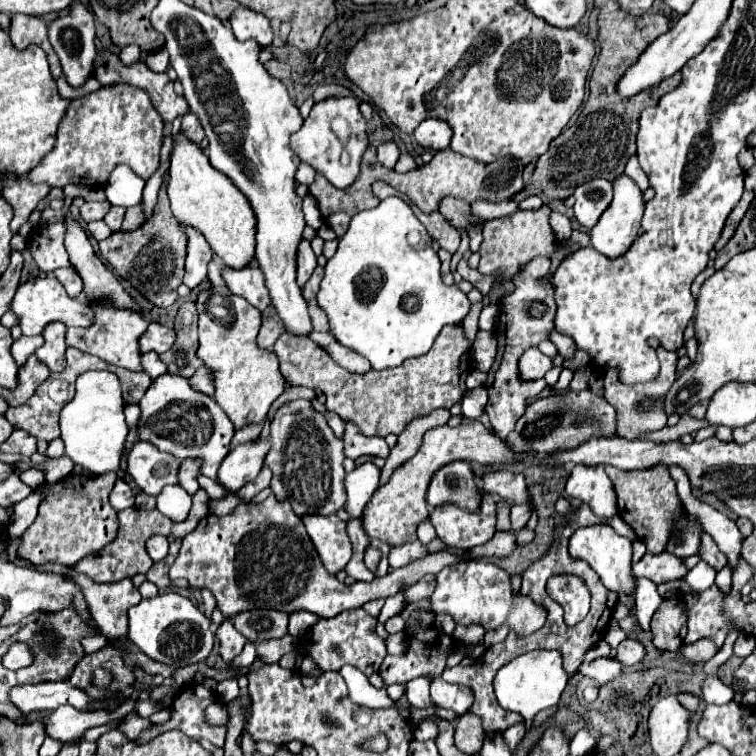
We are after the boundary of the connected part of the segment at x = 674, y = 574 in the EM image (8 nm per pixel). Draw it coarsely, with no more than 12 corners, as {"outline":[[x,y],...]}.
{"outline":[[668,551],[646,553],[632,565],[656,585],[682,579],[688,569]]}

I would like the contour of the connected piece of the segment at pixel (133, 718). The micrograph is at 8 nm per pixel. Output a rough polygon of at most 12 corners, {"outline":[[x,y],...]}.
{"outline":[[128,715],[120,729],[128,739],[136,739],[142,731],[154,727],[142,717]]}

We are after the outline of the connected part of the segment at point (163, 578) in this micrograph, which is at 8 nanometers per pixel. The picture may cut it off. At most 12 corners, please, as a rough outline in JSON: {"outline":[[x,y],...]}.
{"outline":[[178,541],[170,545],[166,559],[154,563],[146,579],[164,587],[188,587],[186,579],[170,581],[168,571],[178,557]]}

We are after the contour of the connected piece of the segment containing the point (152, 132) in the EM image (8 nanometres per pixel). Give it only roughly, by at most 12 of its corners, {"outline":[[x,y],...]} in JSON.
{"outline":[[144,89],[70,101],[28,181],[104,187],[118,163],[148,181],[164,121]]}

